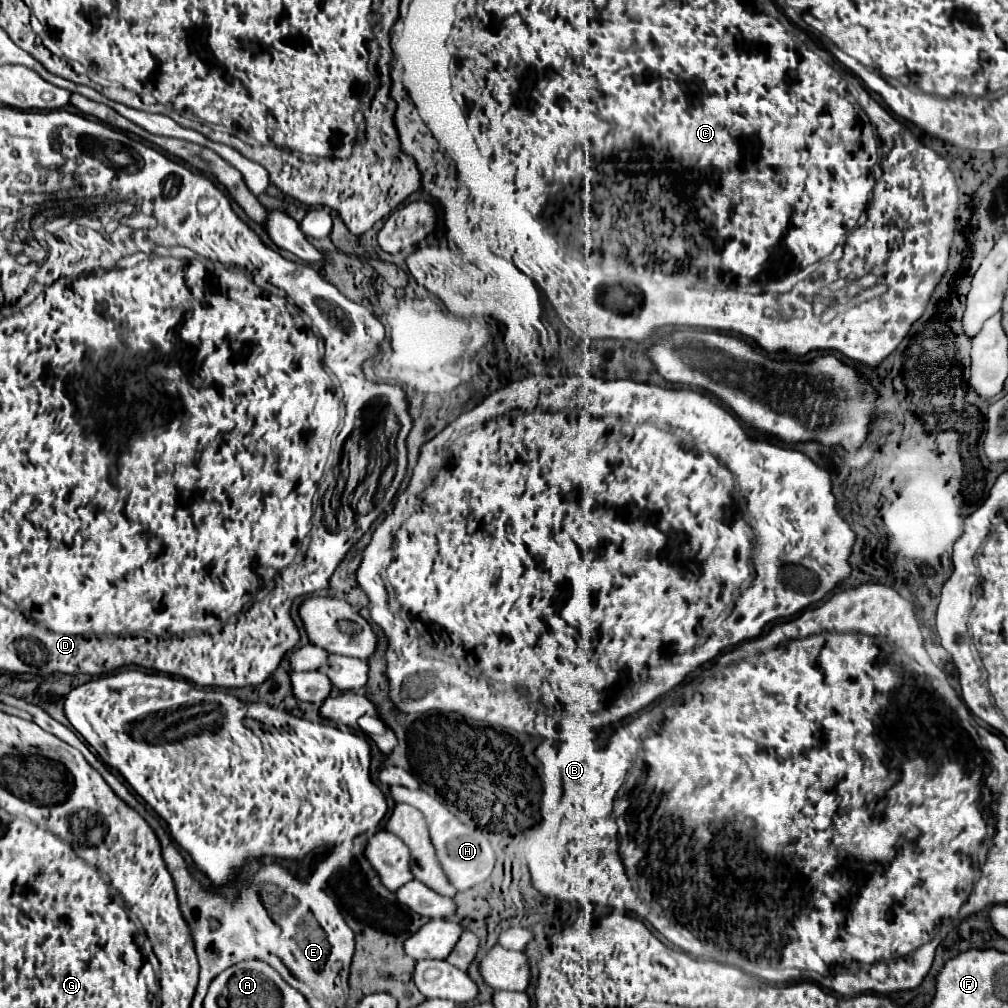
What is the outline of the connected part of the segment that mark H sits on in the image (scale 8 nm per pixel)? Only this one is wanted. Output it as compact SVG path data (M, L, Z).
M393 786L391 796L397 802L407 802L423 812L423 816L429 824L431 842L437 850L437 860L439 860L441 868L445 870L447 878L451 880L451 884L459 892L465 892L465 890L469 890L469 888L473 888L479 882L489 878L493 864L495 864L495 850L493 850L491 842L479 830L473 830L467 824L463 824L443 802L439 802L437 798L433 798L425 790L409 790L405 786Z

